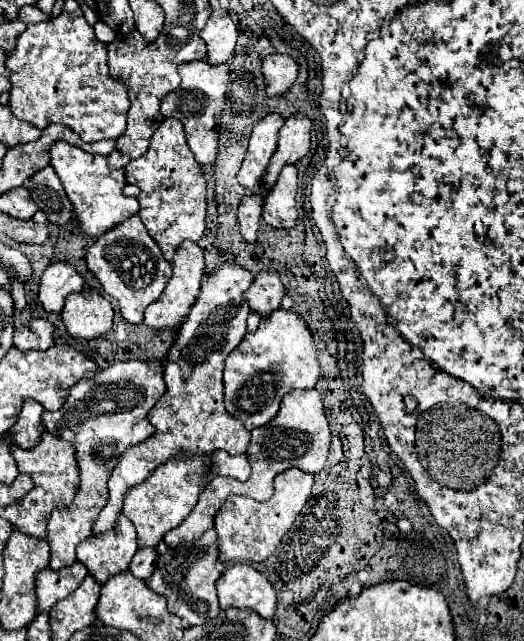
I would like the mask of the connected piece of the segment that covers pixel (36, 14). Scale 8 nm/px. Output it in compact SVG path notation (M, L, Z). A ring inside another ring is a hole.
M23 6L18 12L18 19L22 20L25 24L38 23L47 21L53 17L53 14L46 14L35 6Z

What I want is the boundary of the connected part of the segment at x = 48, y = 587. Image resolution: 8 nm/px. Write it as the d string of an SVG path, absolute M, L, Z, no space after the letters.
M74 562L64 570L42 570L36 576L36 594L38 594L38 612L48 612L58 600L74 592L84 576L88 574L82 562Z

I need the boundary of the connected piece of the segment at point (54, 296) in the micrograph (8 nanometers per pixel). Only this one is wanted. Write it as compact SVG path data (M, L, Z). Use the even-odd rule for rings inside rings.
M54 262L42 274L38 298L48 312L60 312L64 298L70 292L80 292L82 286L84 278L68 262Z

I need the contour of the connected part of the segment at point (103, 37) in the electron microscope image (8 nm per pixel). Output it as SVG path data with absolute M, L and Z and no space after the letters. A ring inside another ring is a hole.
M98 20L98 22L94 24L94 30L96 30L96 38L98 38L100 42L104 42L104 44L110 44L112 38L116 38L116 32L114 32L110 26L106 26L102 20Z

